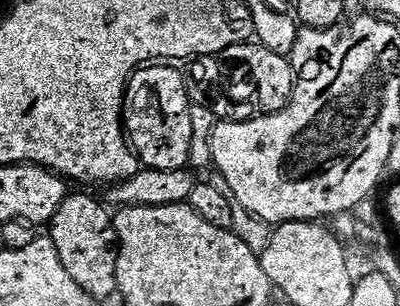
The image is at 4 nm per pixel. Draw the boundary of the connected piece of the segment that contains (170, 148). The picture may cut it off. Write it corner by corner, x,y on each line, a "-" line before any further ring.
147,64
130,75
126,83
126,104
122,120
128,141
138,155
139,163
152,170
181,170
190,158
194,146
194,114
190,111
190,94
186,91
186,78
174,64

